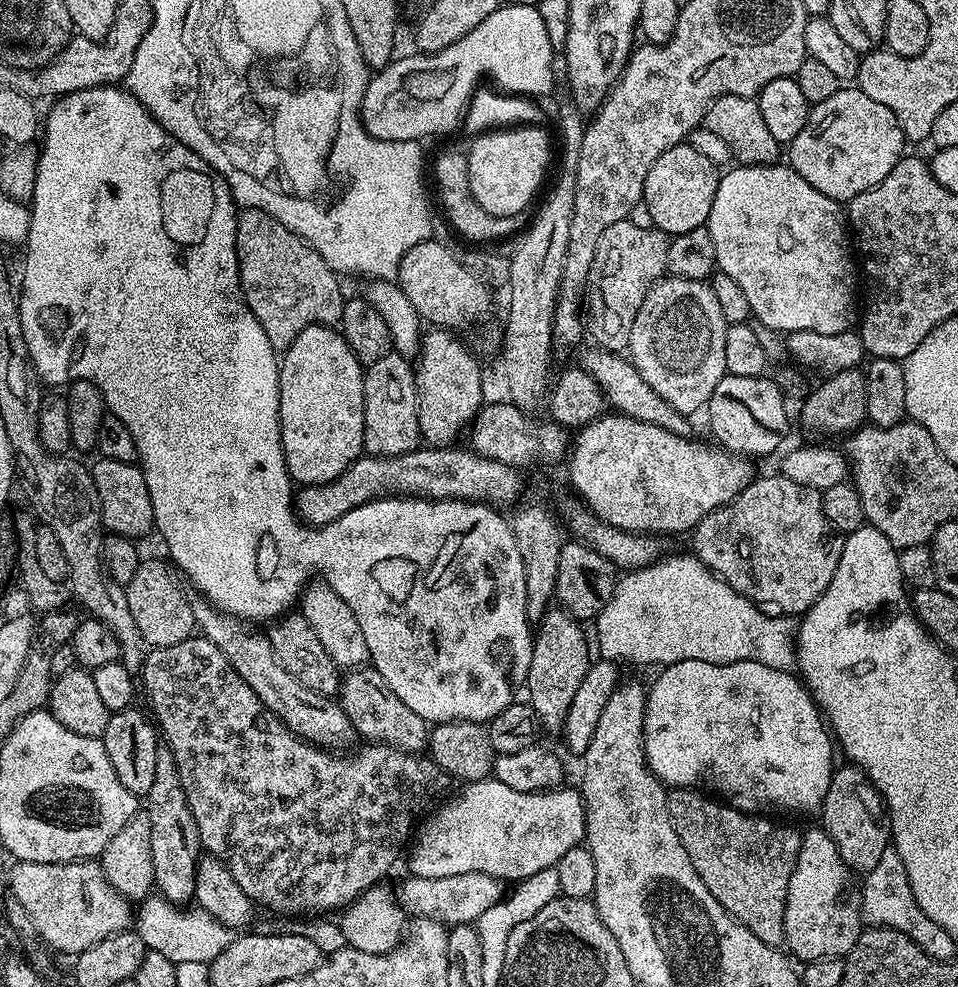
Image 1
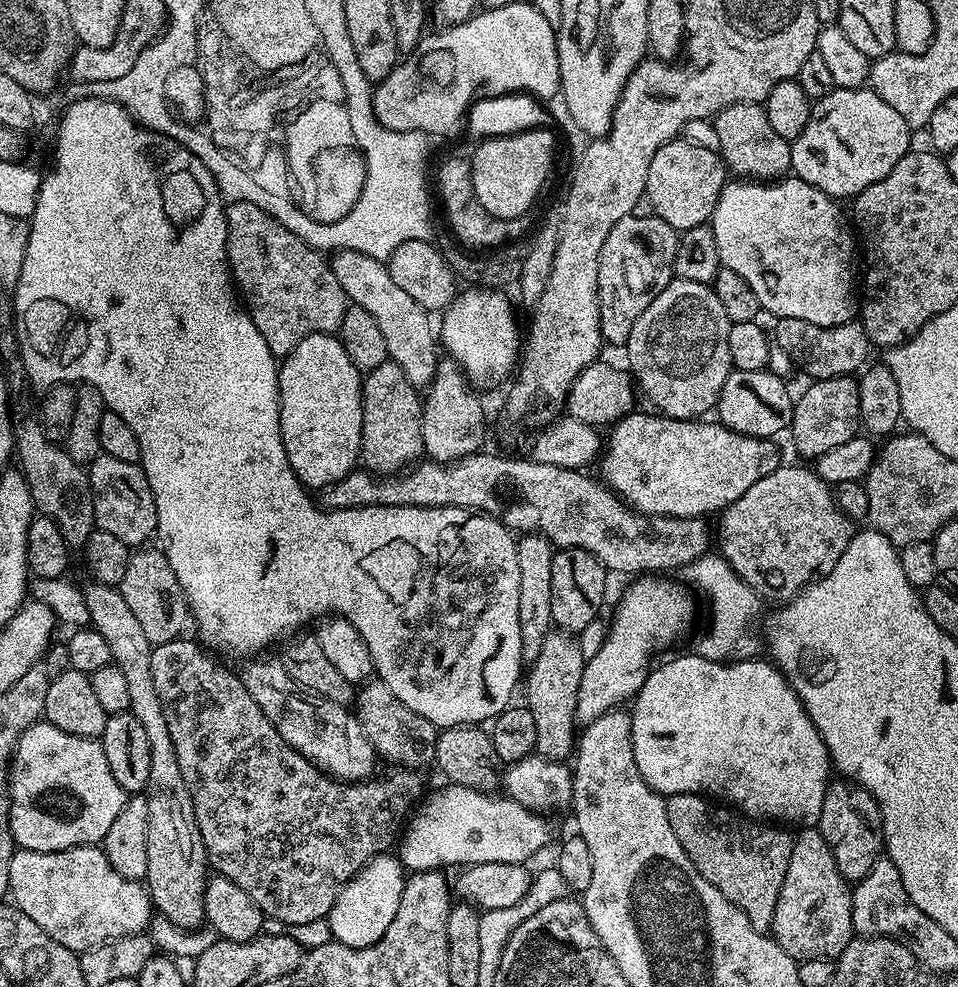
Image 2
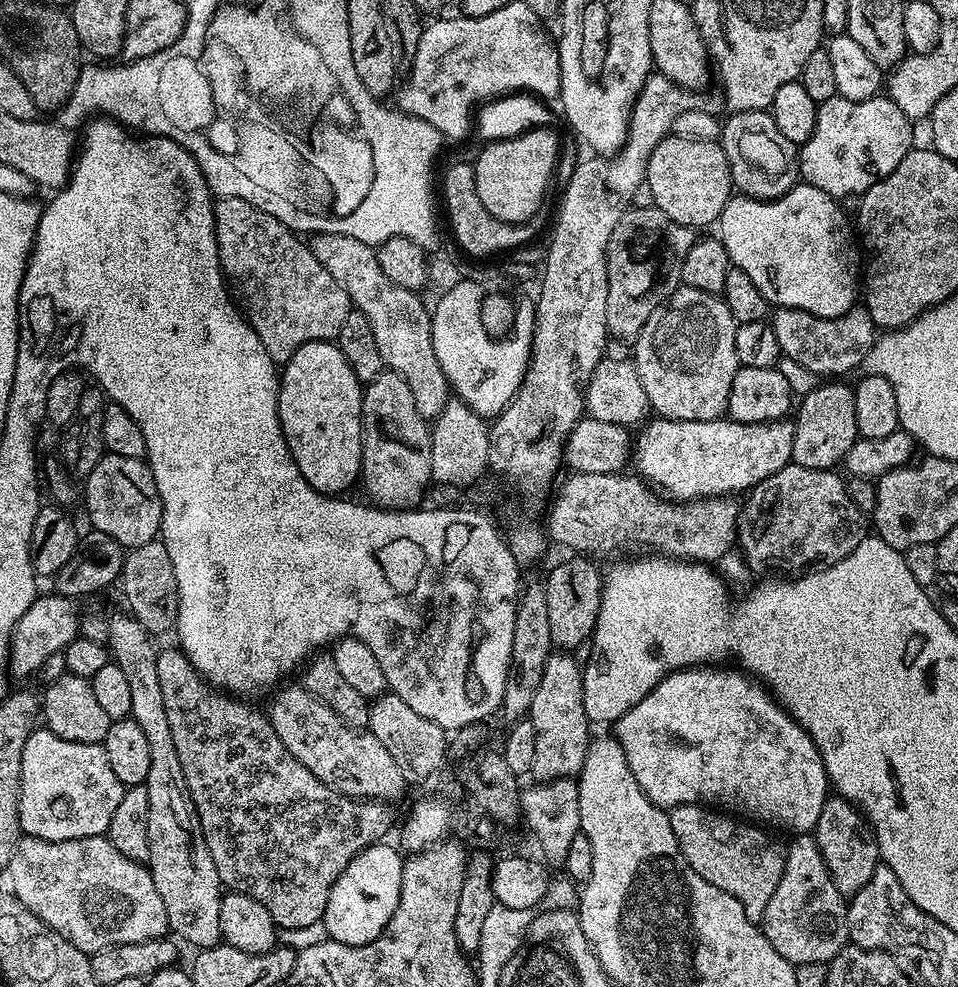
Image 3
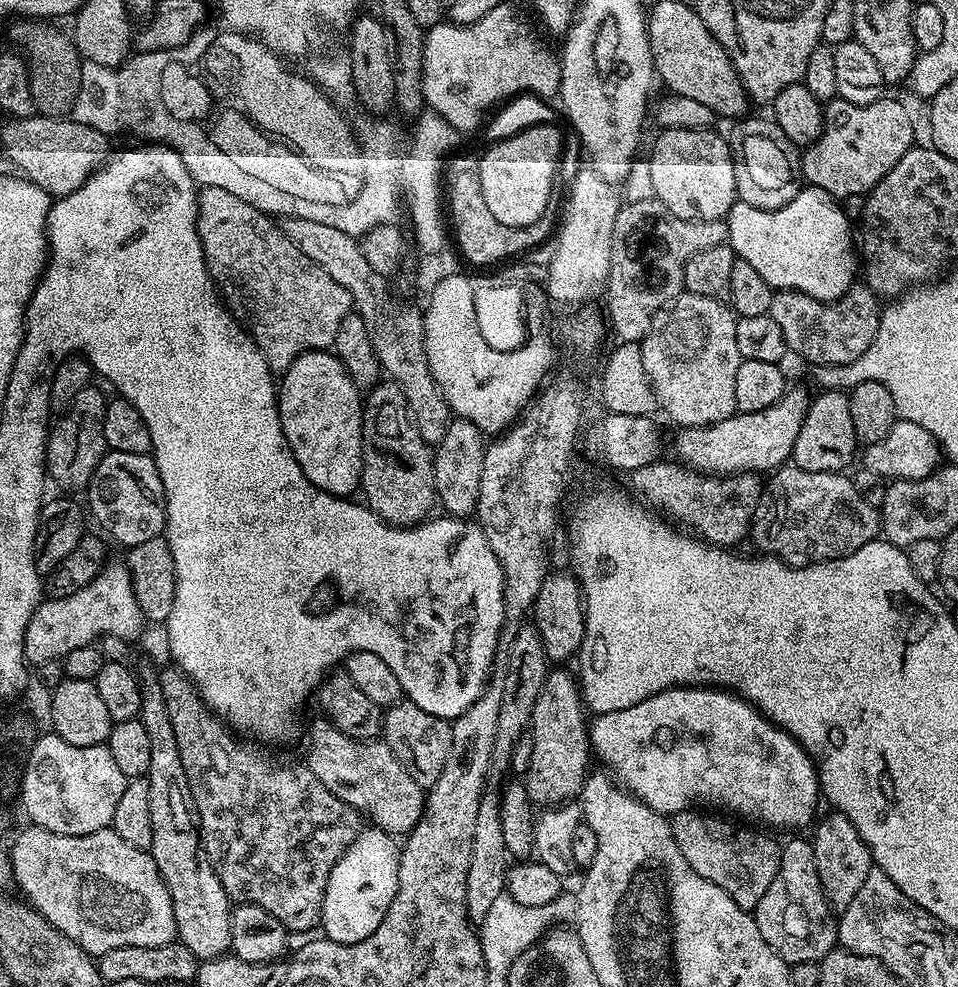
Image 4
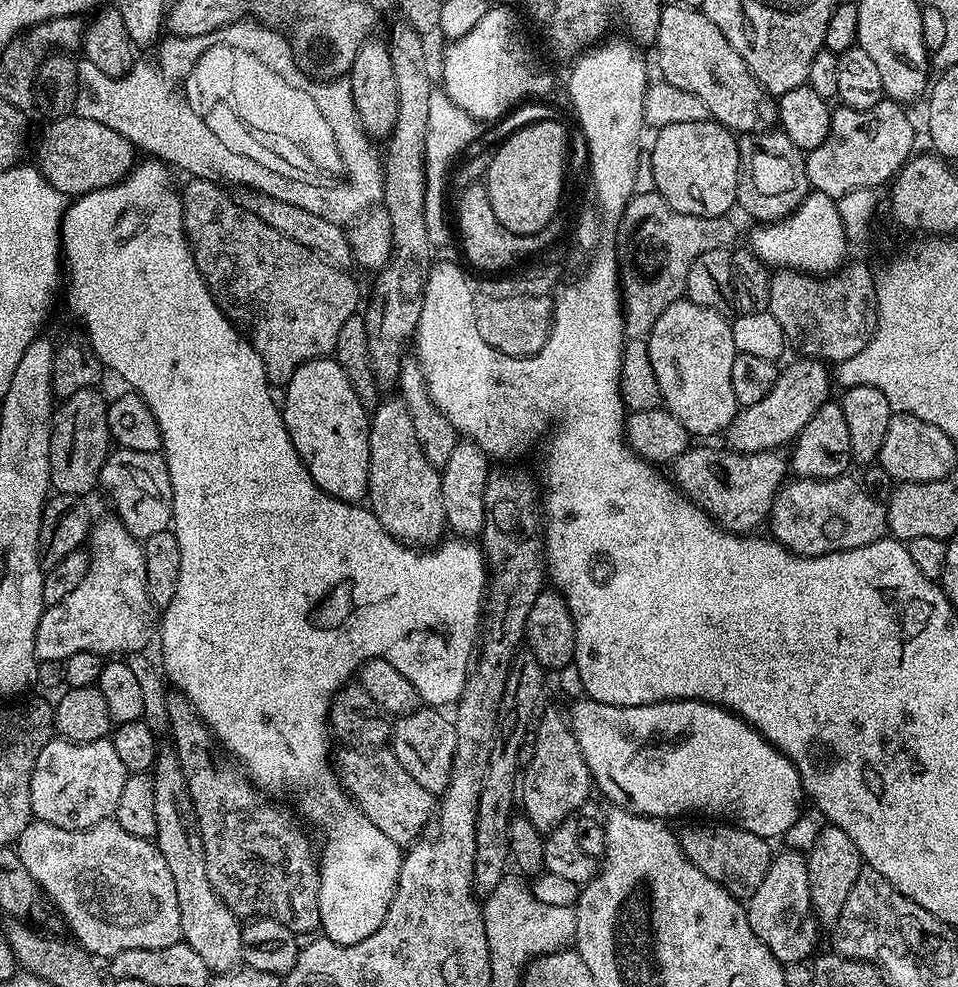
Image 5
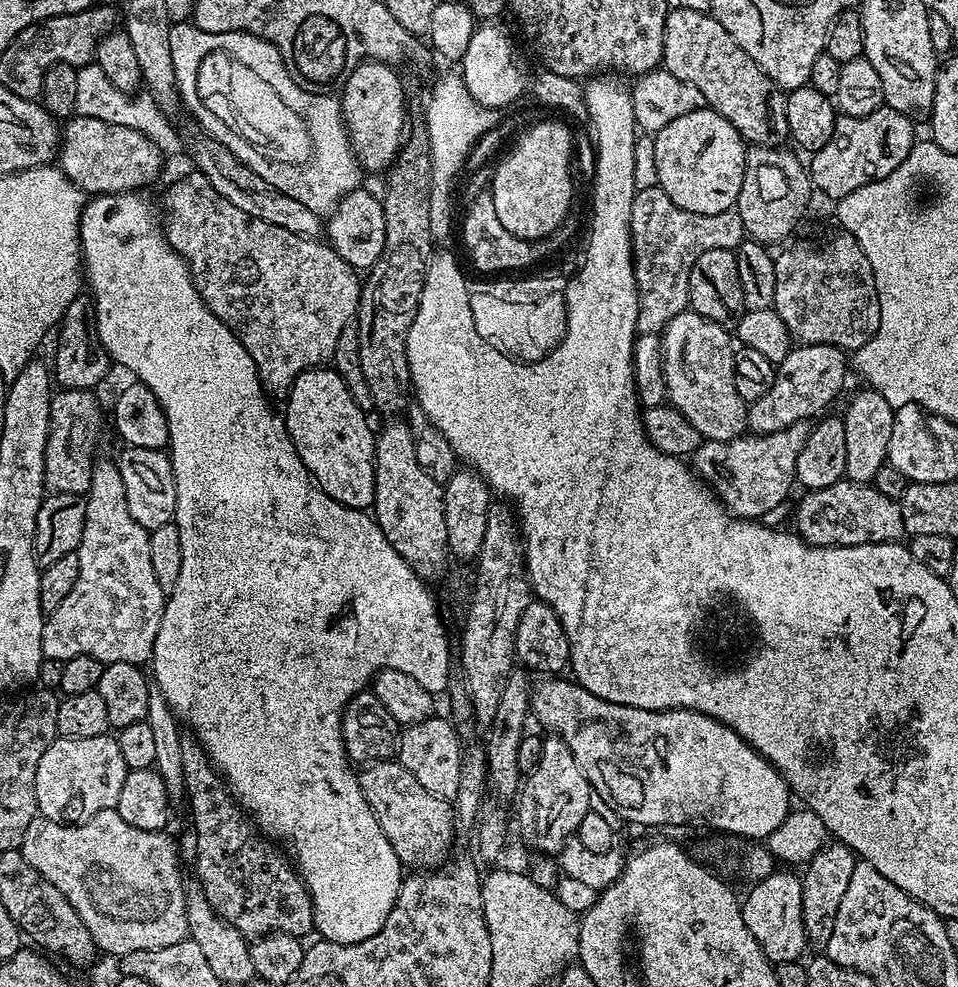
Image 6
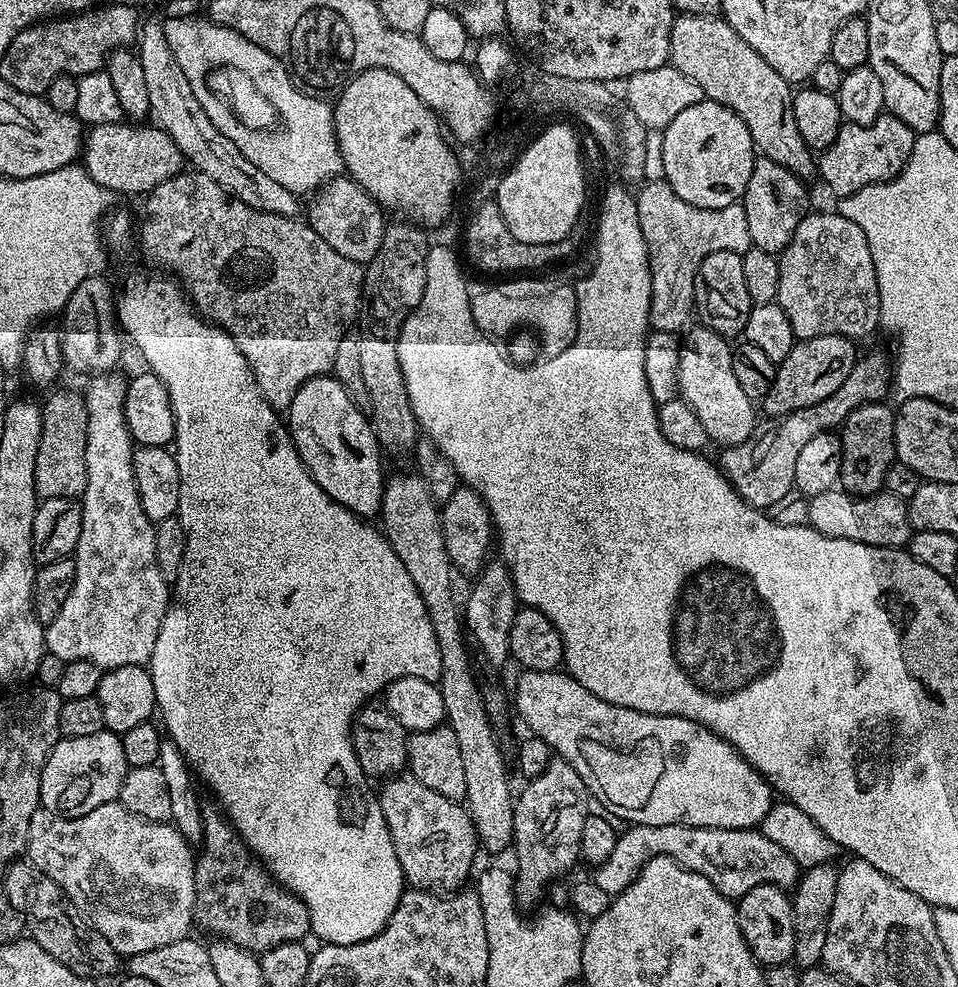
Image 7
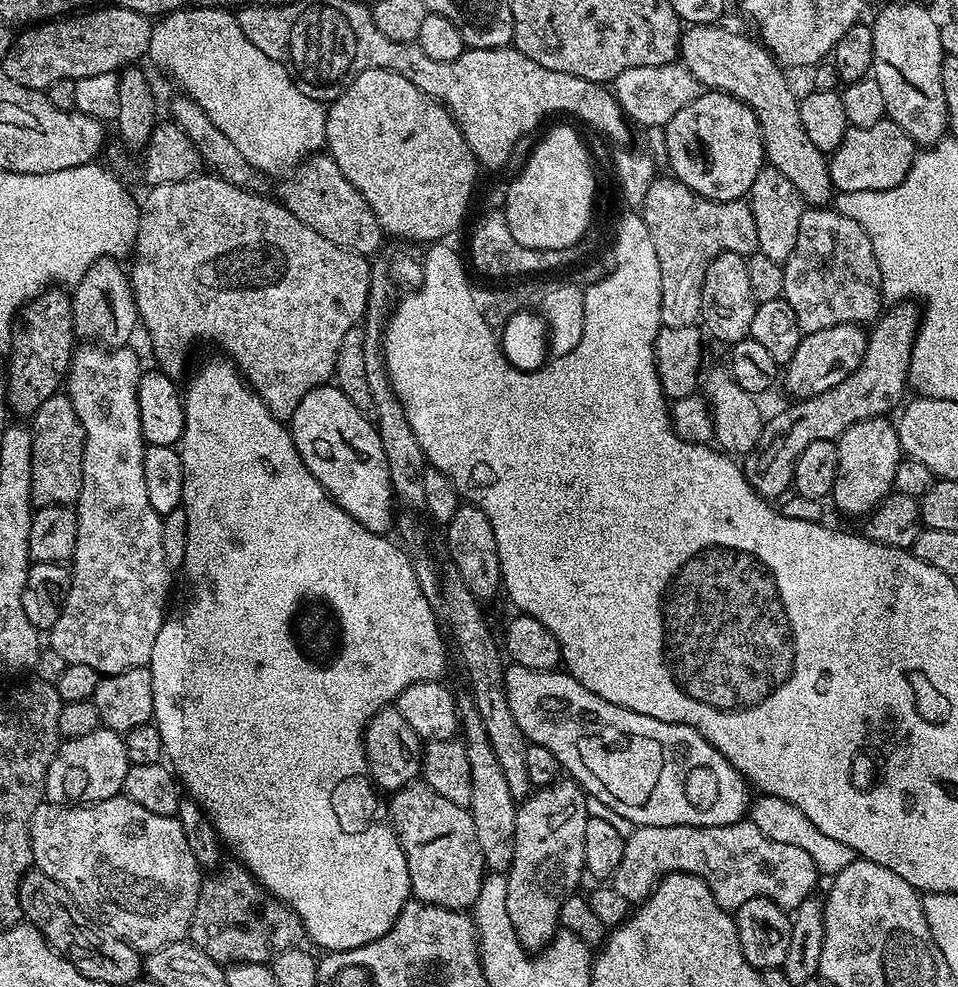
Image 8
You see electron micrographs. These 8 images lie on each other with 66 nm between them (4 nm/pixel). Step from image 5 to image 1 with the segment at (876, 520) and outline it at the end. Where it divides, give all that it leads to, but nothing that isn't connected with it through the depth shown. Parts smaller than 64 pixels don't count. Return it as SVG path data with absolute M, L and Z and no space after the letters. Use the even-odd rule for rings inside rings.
M775 475L753 479L726 506L706 514L690 533L691 551L766 615L800 618L830 586L844 536L822 514L817 489Z

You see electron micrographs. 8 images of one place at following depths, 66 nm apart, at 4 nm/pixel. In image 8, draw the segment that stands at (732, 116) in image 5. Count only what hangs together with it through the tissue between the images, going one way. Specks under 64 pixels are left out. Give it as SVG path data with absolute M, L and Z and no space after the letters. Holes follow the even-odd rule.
M719 23L685 27L680 38L679 59L705 89L728 92L750 106L760 123L765 161L782 170L782 174L800 178L804 167L818 163L822 154L802 127L800 100L784 77L785 69L776 63L776 57L759 39L751 40L740 32L720 27Z

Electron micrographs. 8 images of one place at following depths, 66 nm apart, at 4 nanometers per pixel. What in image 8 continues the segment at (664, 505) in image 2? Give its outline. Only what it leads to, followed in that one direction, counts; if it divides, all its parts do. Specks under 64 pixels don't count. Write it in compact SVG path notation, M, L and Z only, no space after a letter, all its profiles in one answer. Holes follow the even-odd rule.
M839 324L801 335L794 358L790 358L782 372L785 390L792 398L805 400L830 390L830 386L838 386L846 374L854 374L854 370L858 370L867 345L868 332L859 324Z

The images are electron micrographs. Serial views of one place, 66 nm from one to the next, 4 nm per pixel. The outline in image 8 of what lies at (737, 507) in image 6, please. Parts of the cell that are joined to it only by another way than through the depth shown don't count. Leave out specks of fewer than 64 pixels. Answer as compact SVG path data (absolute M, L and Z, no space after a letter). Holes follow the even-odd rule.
M893 303L889 307L892 309L889 312L887 309L871 325L866 354L854 374L846 374L846 378L842 378L838 386L830 386L830 390L822 394L796 400L777 416L767 417L758 442L742 460L744 474L758 495L773 498L772 496L780 496L792 488L794 466L802 450L806 450L810 442L839 441L840 435L854 426L854 422L862 422L875 416L887 417L901 407L905 399L904 392L908 388L910 354L916 341L916 332L920 329L922 315L921 309L912 304L915 303Z

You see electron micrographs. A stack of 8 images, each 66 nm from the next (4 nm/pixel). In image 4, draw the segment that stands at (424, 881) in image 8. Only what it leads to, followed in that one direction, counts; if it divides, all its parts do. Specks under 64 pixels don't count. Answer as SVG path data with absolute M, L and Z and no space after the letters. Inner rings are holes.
M327 718L319 719L308 728L306 766L312 771L314 778L318 778L318 782L322 782L322 786L326 786L326 790L330 790L330 794L342 798L342 802L346 802L356 809L361 817L368 819L369 816L372 819L369 821L375 827L388 833L389 836L400 838L411 832L423 817L426 792L418 782L414 782L414 778L410 778L410 774L406 774L406 770L398 762L398 758L392 753L390 746L379 739L355 740L342 734L342 730L338 730Z

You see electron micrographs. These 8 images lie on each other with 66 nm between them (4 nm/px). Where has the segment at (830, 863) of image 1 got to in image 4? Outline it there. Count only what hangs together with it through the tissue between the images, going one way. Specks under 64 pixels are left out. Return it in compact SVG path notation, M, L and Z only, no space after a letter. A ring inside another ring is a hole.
M807 839L792 840L781 847L778 874L774 874L774 882L770 882L766 894L762 894L754 915L762 938L790 966L811 960L819 962L837 947L838 920L824 897L818 866L814 866L814 850Z

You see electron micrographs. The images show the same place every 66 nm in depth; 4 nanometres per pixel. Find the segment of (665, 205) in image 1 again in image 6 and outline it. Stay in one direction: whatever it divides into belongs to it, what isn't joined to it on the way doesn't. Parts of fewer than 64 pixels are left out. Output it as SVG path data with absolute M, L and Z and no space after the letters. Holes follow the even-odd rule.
M702 107L690 114L682 114L682 118L674 118L670 126L662 126L662 130L655 133L654 140L660 148L664 148L664 156L656 152L652 160L656 163L655 183L674 202L674 206L682 206L682 210L690 210L690 214L722 214L735 209L736 199L742 190L742 178L746 174L749 145L718 114L710 107Z

